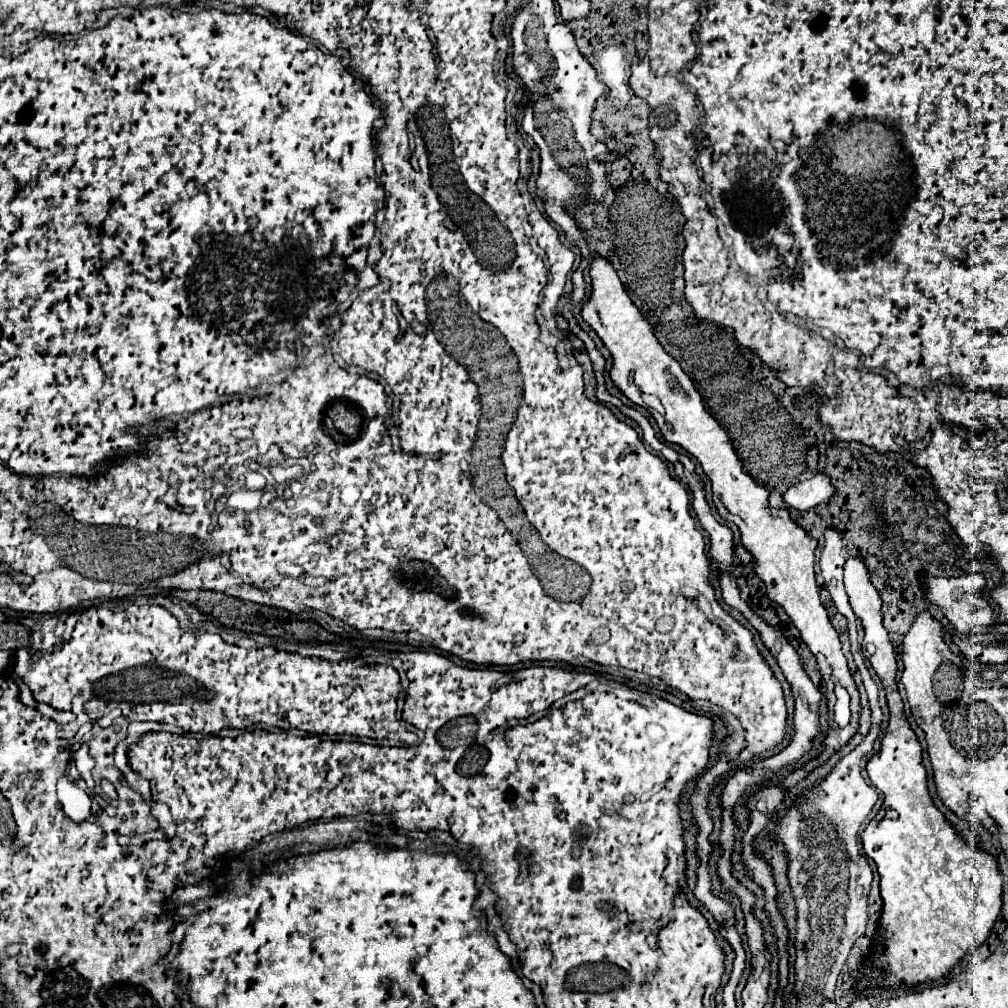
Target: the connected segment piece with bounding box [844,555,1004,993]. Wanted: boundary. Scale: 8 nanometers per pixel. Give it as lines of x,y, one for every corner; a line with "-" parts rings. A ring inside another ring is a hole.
858,555
848,557
844,565
844,589
854,615
864,627
862,653
882,681
890,707
888,733
882,749
866,765
872,785
884,795
882,809
862,833
864,851
880,869
884,907
870,953
862,959
864,967
854,979
852,991
860,993
870,987
898,989
902,987
900,979
904,985
914,987
946,977
958,961
988,941
1002,909
1004,881
998,859
970,845
938,811
928,793
922,745
904,715
902,697
896,687
898,667
888,631
882,625
882,599
870,583
864,559
-
886,805
898,811
898,819
886,817

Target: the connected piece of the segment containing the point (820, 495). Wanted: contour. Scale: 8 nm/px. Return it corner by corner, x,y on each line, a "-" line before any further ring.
816,473
812,479
792,485
784,493
784,501
794,509
806,511
806,509
816,507
816,501
830,501
834,497
834,493
836,493
836,489
834,489
830,477
824,473

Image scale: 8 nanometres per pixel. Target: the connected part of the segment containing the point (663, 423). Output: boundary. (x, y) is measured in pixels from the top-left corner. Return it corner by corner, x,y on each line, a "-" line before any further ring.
596,257
594,263
592,263
592,267
590,267
590,277
592,277
592,297
588,299
588,303
584,303
582,317
584,317
584,321
590,323
590,327
598,333
598,337
604,341
604,345
612,353
612,359
614,359
614,365
612,365
612,371
610,371
612,381
618,385
618,389
632,403
636,403
640,407
648,409
648,405
642,399
644,395
656,395
662,401
664,415
658,415
654,411
652,411
652,415
654,415
658,427
662,429
664,439
670,441
670,443
680,445
682,449
686,449
690,455
694,455
700,461
704,473
712,481
712,493
714,493
712,499
714,499
714,505
716,505
720,517
726,519
726,521
734,521
738,525
738,529
742,533
744,547
754,555
754,571
756,571
756,575
766,583
768,597
772,601
776,601
778,605
782,605
782,609
788,613
788,617
792,619
792,623
800,631
800,639
806,645
818,645
818,657
816,657
816,661
818,661
820,675
826,677
826,645
822,645
822,641
826,641
826,637
822,637
822,633
830,633
830,629
822,629
822,621
830,621
830,619
828,619
828,613
826,613
826,609
824,609
824,605
820,601
820,593
818,593
818,585
816,585
816,575
814,575
814,551
818,547
818,541
812,539
800,525
796,525
790,519
788,509
772,509
770,503
768,503
768,489
762,487
762,485
758,485
748,473
744,473
742,463
736,457
734,447
730,443
730,437
718,425
718,421
704,409
700,393
696,391
696,387
690,381
690,377
682,371
682,367
678,365
678,361
674,361
662,349
662,345
658,343
658,339
654,335
652,325
642,317
642,313
636,309
636,305
632,303
632,299
626,295
626,291
624,291
620,279
618,279
614,267
606,259

